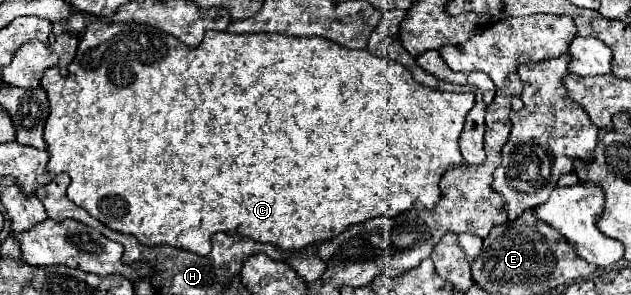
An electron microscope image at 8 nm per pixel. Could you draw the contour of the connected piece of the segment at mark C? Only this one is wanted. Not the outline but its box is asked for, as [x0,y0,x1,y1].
[41,20,475,256]

